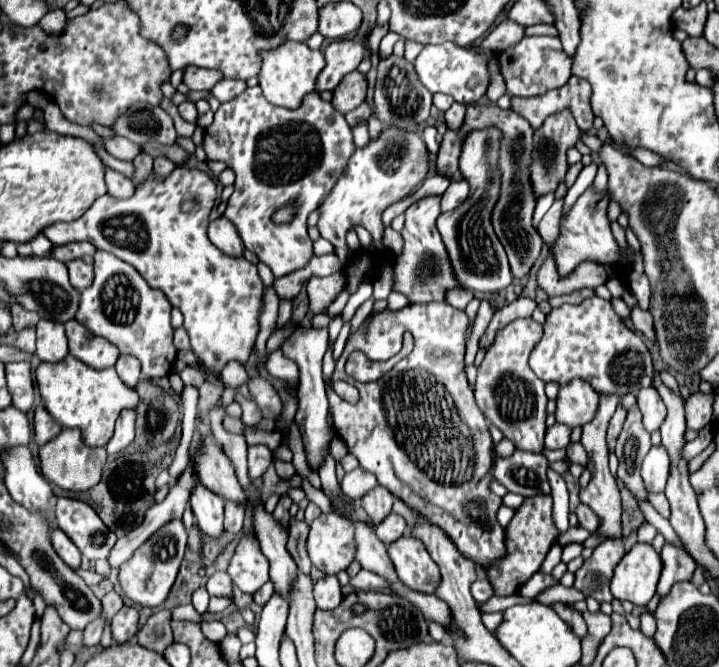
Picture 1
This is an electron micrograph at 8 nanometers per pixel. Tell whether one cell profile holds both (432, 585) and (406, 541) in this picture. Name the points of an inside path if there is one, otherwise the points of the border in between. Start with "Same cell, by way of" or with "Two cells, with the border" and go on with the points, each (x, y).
Same cell, by way of (420, 566)

